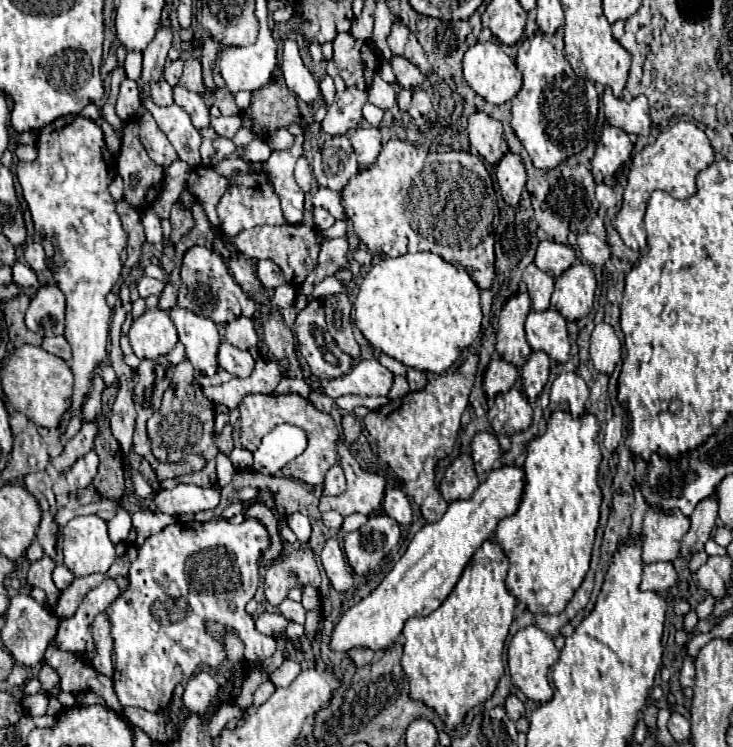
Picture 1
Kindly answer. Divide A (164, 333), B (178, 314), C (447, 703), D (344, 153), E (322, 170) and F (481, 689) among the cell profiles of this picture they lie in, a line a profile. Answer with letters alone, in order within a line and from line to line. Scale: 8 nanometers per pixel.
A
B
C F
D E

